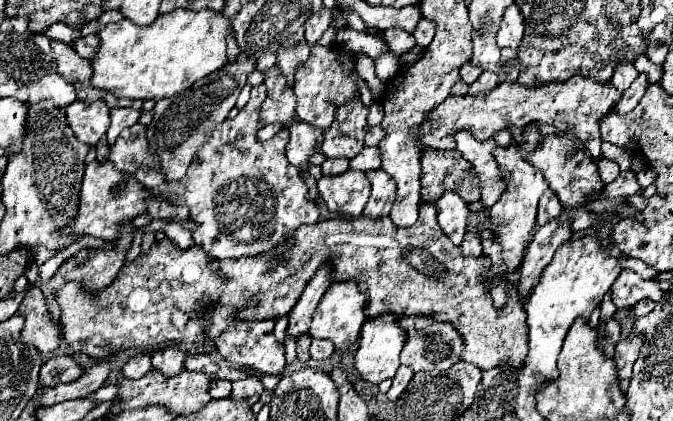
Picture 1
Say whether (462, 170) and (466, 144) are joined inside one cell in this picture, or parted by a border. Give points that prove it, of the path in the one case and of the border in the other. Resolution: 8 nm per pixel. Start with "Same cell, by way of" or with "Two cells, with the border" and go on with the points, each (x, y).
Two cells, with the border (455, 148), (458, 150), (458, 153), (462, 154), (463, 158), (466, 158), (473, 164), (476, 170), (478, 181), (480, 182), (480, 200)

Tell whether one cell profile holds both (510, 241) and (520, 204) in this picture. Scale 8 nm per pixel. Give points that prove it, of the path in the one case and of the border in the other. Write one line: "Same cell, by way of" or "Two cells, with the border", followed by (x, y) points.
Same cell, by way of (522, 223)

